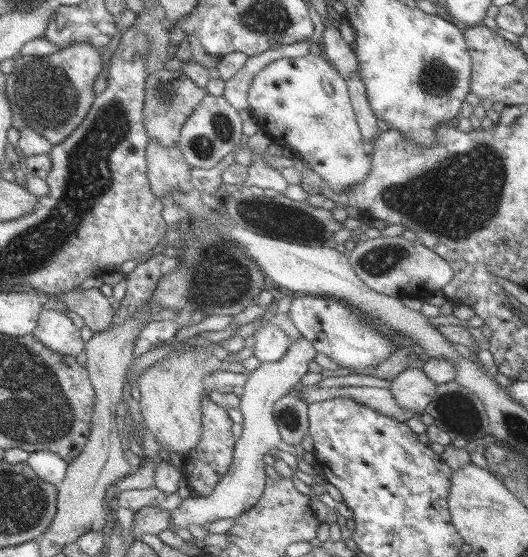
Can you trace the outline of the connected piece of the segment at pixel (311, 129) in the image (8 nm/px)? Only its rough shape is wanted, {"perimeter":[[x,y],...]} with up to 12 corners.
{"perimeter":[[323,55],[251,82],[250,112],[333,192],[369,174],[346,80]]}

